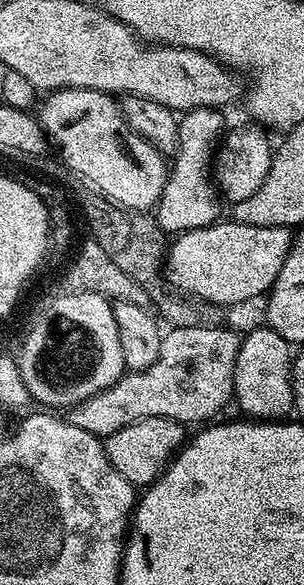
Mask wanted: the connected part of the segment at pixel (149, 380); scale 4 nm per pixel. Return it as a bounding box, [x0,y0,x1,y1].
[66,326,240,438]

